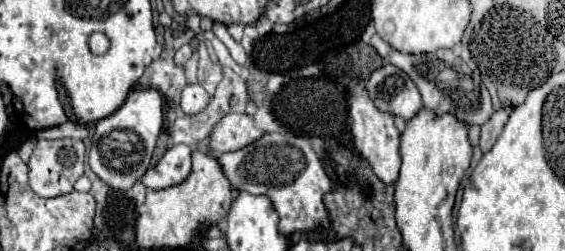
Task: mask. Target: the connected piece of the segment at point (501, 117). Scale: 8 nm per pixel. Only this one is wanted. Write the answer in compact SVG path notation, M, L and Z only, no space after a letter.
M499 109L499 111L493 113L493 117L485 125L481 125L481 141L479 141L479 147L481 147L483 153L487 153L493 147L493 143L497 141L497 137L503 131L503 125L507 123L507 119L509 119L507 111L505 109Z

